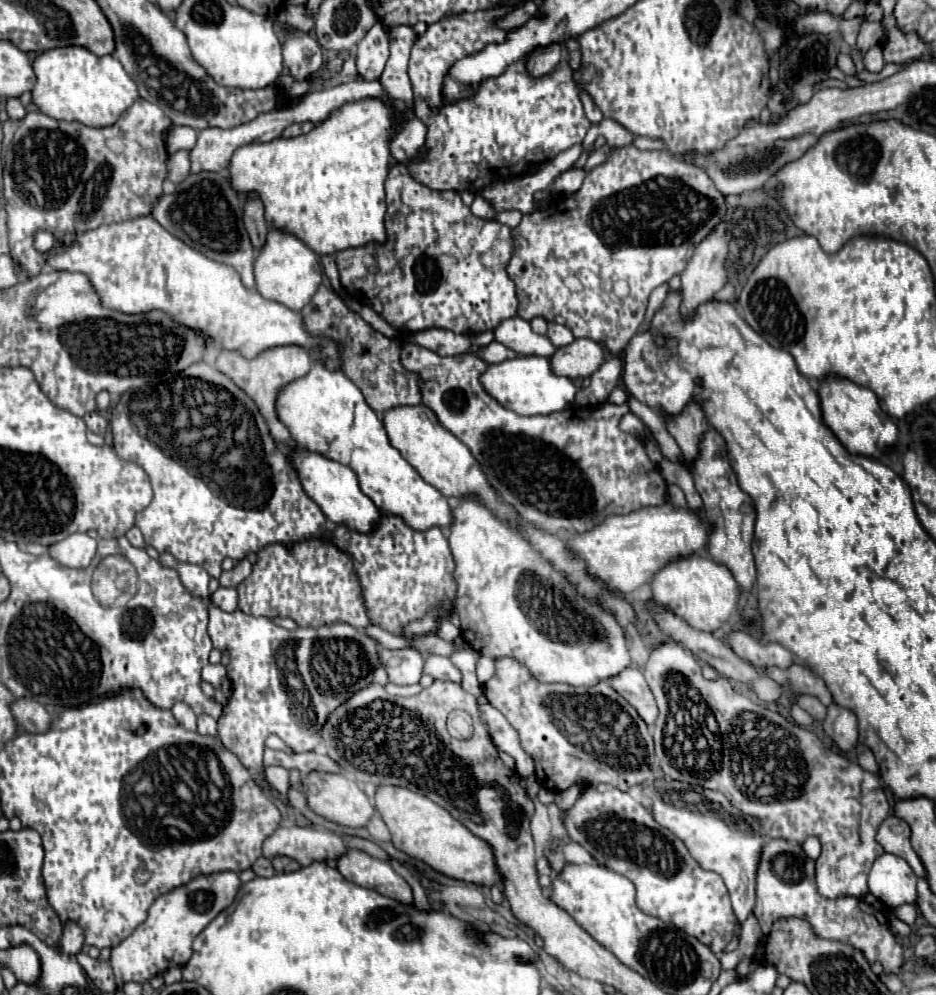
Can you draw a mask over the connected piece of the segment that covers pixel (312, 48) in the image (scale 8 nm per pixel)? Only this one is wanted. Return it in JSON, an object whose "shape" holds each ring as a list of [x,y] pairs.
{"shape":[[[295,31],[283,41],[283,63],[295,81],[305,81],[321,69],[323,49],[307,33]]]}

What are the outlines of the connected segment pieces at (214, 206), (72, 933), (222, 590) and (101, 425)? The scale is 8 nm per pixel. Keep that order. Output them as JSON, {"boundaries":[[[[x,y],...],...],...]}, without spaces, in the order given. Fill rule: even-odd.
{"boundaries":[[[[227,171],[223,173],[193,173],[181,181],[171,195],[163,195],[153,209],[153,217],[165,227],[171,235],[181,239],[185,245],[197,249],[213,261],[231,265],[239,275],[245,287],[255,287],[253,277],[253,257],[255,249],[249,241],[245,225],[241,221],[241,195],[231,187]]],[[[69,921],[69,923],[63,927],[63,937],[61,937],[61,949],[63,949],[63,953],[75,957],[75,955],[81,951],[83,941],[85,941],[83,929],[81,929],[77,923]]],[[[219,587],[213,595],[213,603],[219,607],[219,609],[223,609],[223,611],[227,611],[227,613],[231,613],[231,611],[235,611],[237,609],[237,589],[227,589],[227,587]]],[[[93,411],[93,413],[87,413],[87,415],[83,417],[83,421],[85,421],[85,425],[87,425],[87,429],[89,429],[89,431],[93,431],[93,433],[99,433],[99,435],[103,435],[103,433],[105,433],[107,421],[105,421],[105,417],[103,417],[101,413],[97,413],[97,411]]]]}

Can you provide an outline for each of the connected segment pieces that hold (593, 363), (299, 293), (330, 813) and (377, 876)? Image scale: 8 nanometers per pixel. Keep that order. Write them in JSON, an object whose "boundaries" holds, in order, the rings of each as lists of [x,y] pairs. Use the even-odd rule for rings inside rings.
{"boundaries":[[[[575,339],[571,345],[559,347],[551,357],[551,371],[561,377],[579,379],[595,373],[605,359],[605,351],[591,339]]],[[[271,229],[267,233],[265,245],[259,249],[255,257],[255,263],[257,263],[257,291],[265,299],[283,303],[293,311],[303,309],[309,303],[309,297],[313,297],[313,293],[321,285],[323,269],[319,265],[317,253],[309,249],[299,237],[289,235],[287,231]]],[[[311,771],[301,779],[301,787],[305,791],[307,807],[333,823],[339,823],[345,827],[365,827],[367,821],[371,819],[371,815],[375,813],[367,795],[357,787],[357,783],[351,777],[347,777],[343,773]]],[[[349,849],[347,855],[337,859],[337,869],[347,881],[353,881],[355,885],[373,889],[399,903],[413,905],[411,887],[387,861],[375,859],[357,849]]]]}

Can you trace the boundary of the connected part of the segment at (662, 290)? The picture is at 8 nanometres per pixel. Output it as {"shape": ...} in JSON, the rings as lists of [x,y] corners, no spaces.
{"shape":[[[663,283],[663,285],[659,285],[659,287],[657,287],[657,289],[651,293],[651,299],[649,299],[649,307],[647,307],[647,315],[645,315],[645,321],[643,321],[643,325],[641,325],[641,331],[649,329],[651,317],[653,317],[653,313],[655,313],[655,311],[657,311],[657,309],[663,305],[667,291],[669,291],[669,283]]]}

